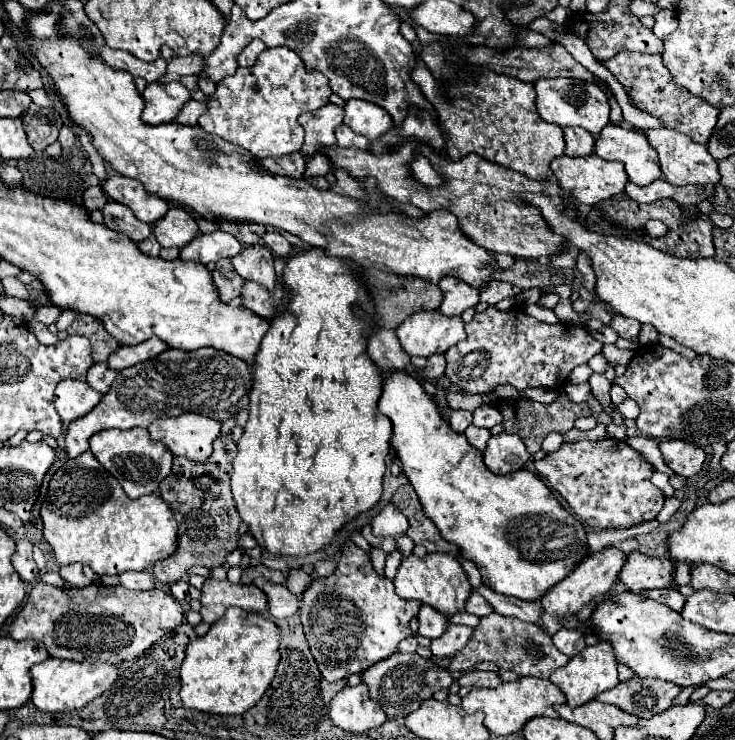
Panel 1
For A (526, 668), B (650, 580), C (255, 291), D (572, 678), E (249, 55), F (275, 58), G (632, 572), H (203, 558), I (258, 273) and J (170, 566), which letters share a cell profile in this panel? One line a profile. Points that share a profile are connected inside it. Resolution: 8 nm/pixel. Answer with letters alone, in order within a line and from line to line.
A
B G
C
D
E
F
H J
I

